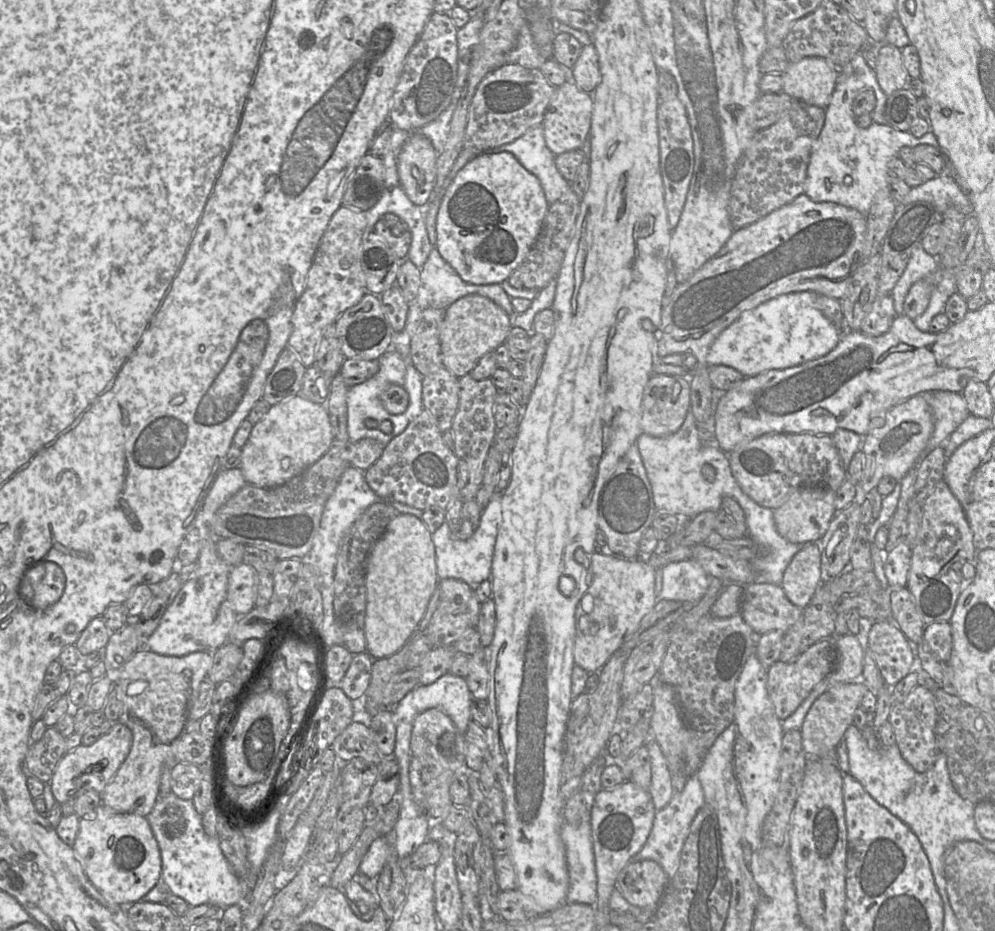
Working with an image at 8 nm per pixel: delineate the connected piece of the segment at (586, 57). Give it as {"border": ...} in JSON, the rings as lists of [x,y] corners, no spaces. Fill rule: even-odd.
{"border":[[[593,43],[582,47],[582,51],[571,71],[574,82],[584,92],[595,91],[601,82],[599,56]]]}

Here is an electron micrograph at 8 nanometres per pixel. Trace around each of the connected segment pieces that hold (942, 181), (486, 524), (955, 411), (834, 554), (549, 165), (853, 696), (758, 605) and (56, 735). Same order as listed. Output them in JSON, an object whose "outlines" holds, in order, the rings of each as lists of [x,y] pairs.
{"outlines":[[[[947,159],[947,171],[945,173],[938,174],[935,178],[925,181],[919,186],[911,187],[899,205],[926,201],[931,203],[941,214],[947,208],[955,207],[966,216],[972,215],[972,203],[953,177],[954,175],[951,162]]],[[[499,491],[494,492],[493,497],[482,511],[477,530],[470,538],[460,540],[454,537],[446,521],[432,533],[437,575],[440,580],[459,579],[476,589],[480,583],[490,579],[495,544],[502,521],[501,495]]],[[[940,390],[924,395],[932,412],[934,428],[922,456],[944,445],[950,435],[970,415],[965,398],[960,393]]],[[[852,502],[836,512],[825,535],[817,542],[821,550],[822,582],[830,581],[850,567],[851,549],[858,532],[861,505]]],[[[542,124],[534,126],[509,144],[488,152],[510,152],[519,163],[537,177],[548,204],[557,201],[571,183],[559,173],[555,157],[546,145]]],[[[861,681],[837,683],[829,687],[811,706],[800,728],[803,751],[808,756],[827,755],[835,751],[843,740],[850,725],[853,725],[855,711],[860,706],[868,687]]],[[[754,581],[743,586],[740,614],[756,635],[772,630],[785,633],[802,614],[780,585]]],[[[54,726],[47,727],[37,742],[30,743],[29,736],[29,747],[24,757],[25,777],[34,776],[43,783],[50,782],[57,764],[65,754],[65,739]]]]}

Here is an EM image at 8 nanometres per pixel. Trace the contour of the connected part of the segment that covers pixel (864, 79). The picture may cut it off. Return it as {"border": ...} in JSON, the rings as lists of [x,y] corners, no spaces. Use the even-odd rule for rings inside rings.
{"border":[[[859,52],[849,63],[838,69],[839,77],[825,109],[825,123],[811,151],[803,193],[813,202],[837,203],[854,208],[867,217],[877,193],[889,189],[893,177],[889,163],[902,147],[915,148],[928,144],[940,152],[941,147],[932,131],[916,138],[909,131],[900,131],[888,124],[885,109],[889,96],[881,89],[876,71],[870,68]],[[870,89],[876,96],[876,106],[871,114],[873,123],[867,128],[860,128],[856,124],[852,104],[858,94]]]}

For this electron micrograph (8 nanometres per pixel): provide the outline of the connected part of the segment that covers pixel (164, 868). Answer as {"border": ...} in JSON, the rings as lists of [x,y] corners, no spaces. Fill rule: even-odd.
{"border":[[[173,792],[159,796],[151,812],[145,816],[158,843],[161,855],[161,878],[169,886],[172,894],[183,898],[190,906],[211,904],[225,910],[239,904],[242,907],[248,902],[246,882],[240,882],[223,855],[217,837],[208,836],[202,825],[202,816],[197,813],[192,800],[178,798]]]}

